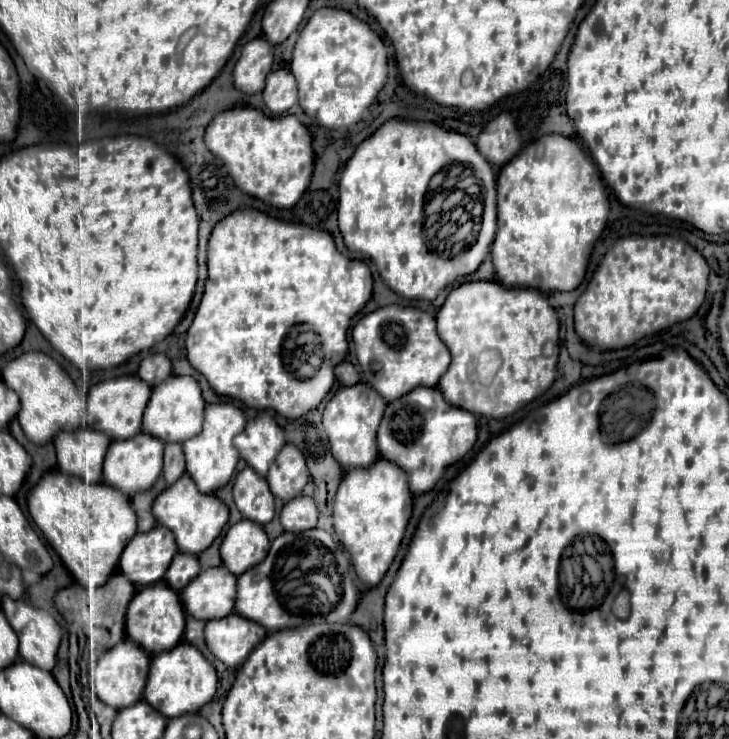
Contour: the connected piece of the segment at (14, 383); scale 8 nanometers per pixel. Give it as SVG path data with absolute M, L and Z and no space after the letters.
M24 352L10 360L2 370L2 380L20 396L18 422L28 440L46 444L60 430L76 430L82 418L82 400L78 388L62 366L42 352Z

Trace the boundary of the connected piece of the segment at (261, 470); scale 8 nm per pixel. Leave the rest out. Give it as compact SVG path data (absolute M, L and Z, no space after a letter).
M260 414L250 420L242 434L234 438L234 446L240 450L240 456L252 466L260 476L266 476L268 466L272 464L274 456L286 444L282 428L276 420L268 414Z

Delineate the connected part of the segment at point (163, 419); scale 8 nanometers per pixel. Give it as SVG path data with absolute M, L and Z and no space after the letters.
M170 376L152 388L152 396L144 410L144 432L160 438L162 442L184 442L202 430L204 398L200 382L192 376Z

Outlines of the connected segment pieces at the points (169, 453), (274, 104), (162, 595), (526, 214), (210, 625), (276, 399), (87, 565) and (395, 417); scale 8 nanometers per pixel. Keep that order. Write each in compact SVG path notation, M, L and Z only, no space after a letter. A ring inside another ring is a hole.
M166 444L164 450L164 478L168 484L174 484L184 474L184 452L182 444Z
M284 68L270 72L262 96L264 96L264 104L272 114L284 114L288 108L292 108L298 102L296 94L298 94L298 86L292 72Z
M164 580L162 584L150 584L150 588L140 588L126 610L126 634L148 654L160 654L174 648L184 634L184 608L178 592L174 592L174 588L170 588Z
M544 134L502 166L496 186L498 232L492 264L498 282L506 288L524 286L542 292L574 290L584 278L590 250L610 210L606 184L590 154L574 138Z
M230 614L222 620L206 622L206 644L212 654L230 668L242 666L252 648L262 642L266 628L246 620L244 616Z
M254 208L232 212L214 228L208 242L208 278L202 302L186 334L186 354L190 364L206 376L216 394L230 394L256 410L272 408L294 420L314 410L334 382L334 366L348 352L348 328L352 316L368 302L372 294L372 274L366 262L350 260L336 248L330 232L310 228L308 224L282 222ZM294 324L310 324L322 340L322 366L312 378L294 378L284 370L280 352L286 332Z
M46 472L38 480L28 496L28 510L74 580L84 588L96 588L108 580L118 566L124 546L136 534L136 514L118 488L82 484L78 476L66 476L64 472Z
M414 388L406 396L386 406L378 428L378 450L382 458L396 462L406 474L412 494L422 494L434 488L444 468L460 460L476 442L476 416L464 408L446 404L440 388Z

